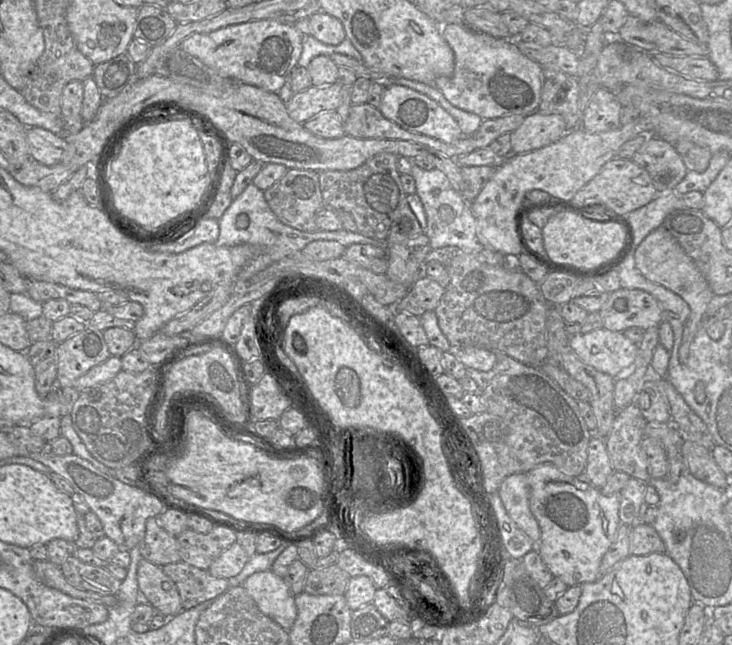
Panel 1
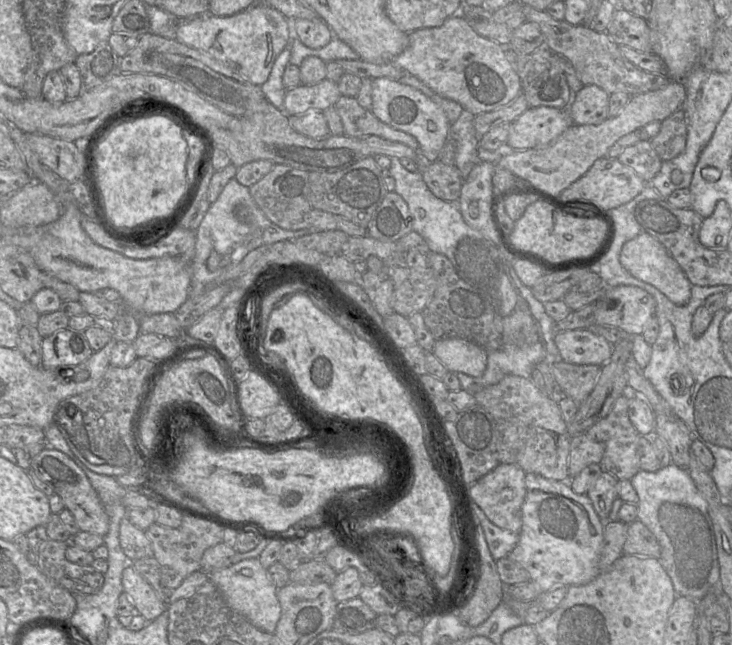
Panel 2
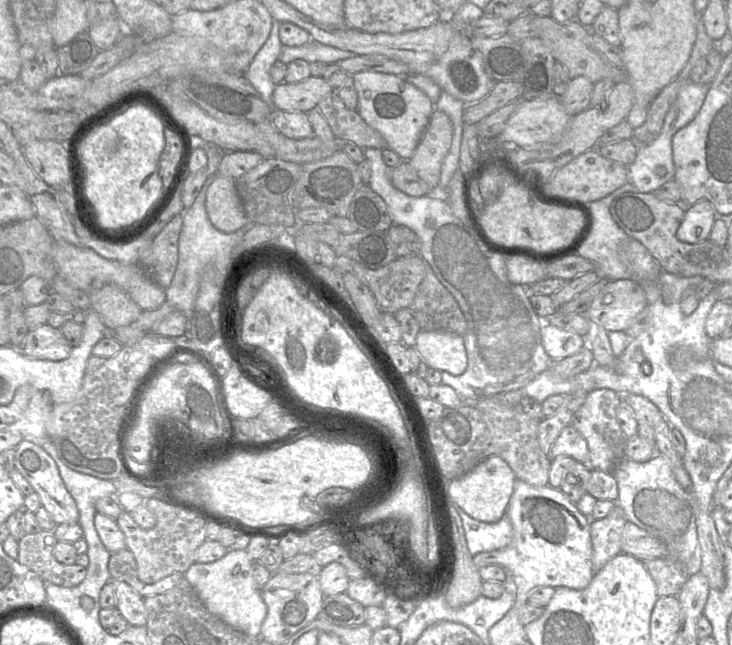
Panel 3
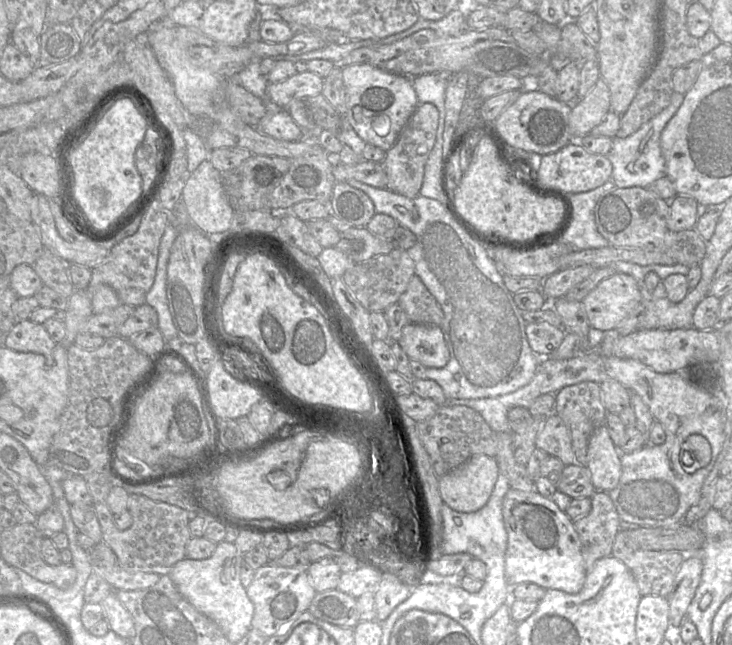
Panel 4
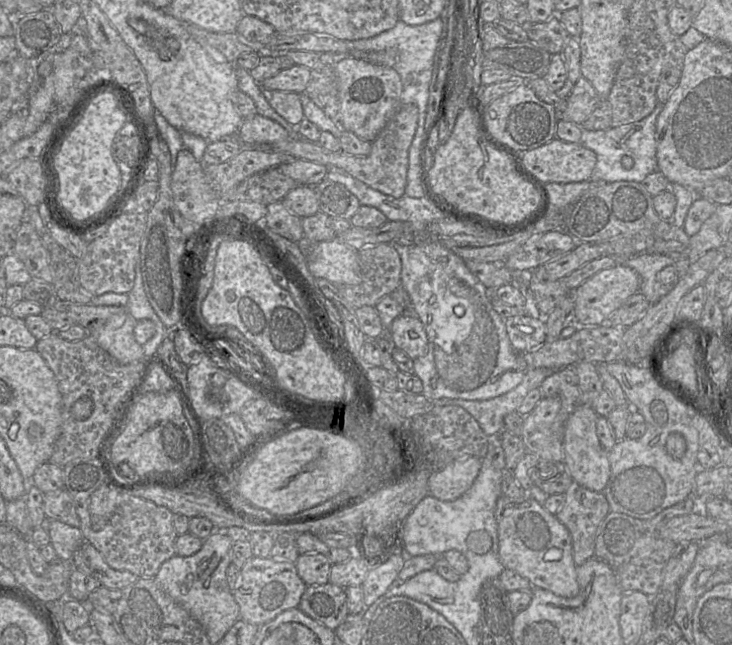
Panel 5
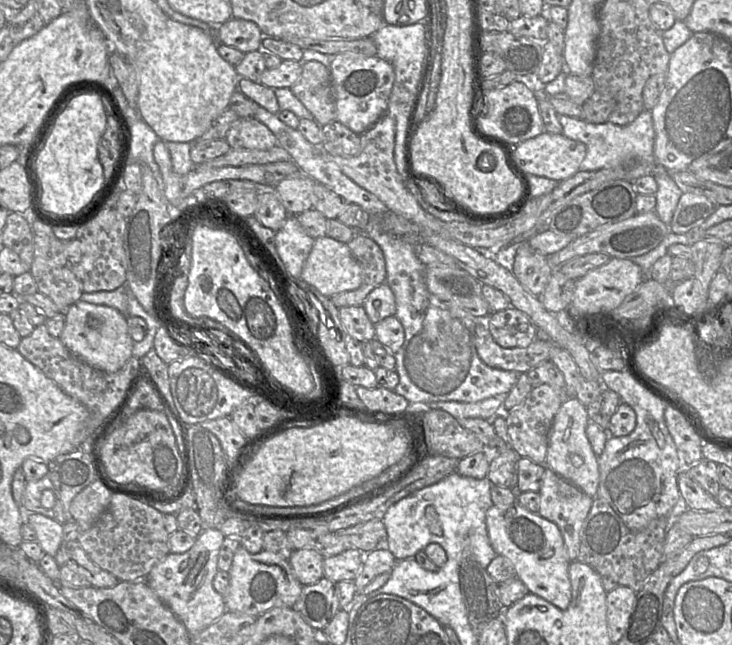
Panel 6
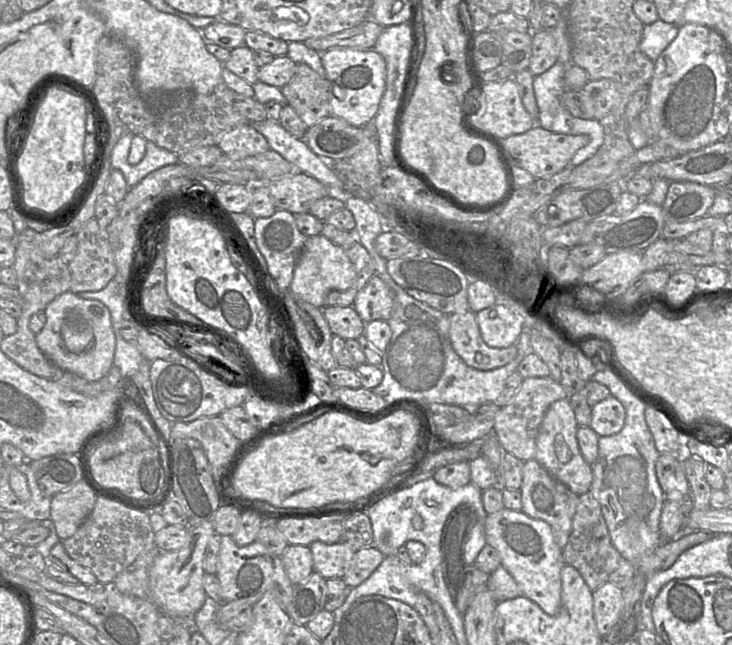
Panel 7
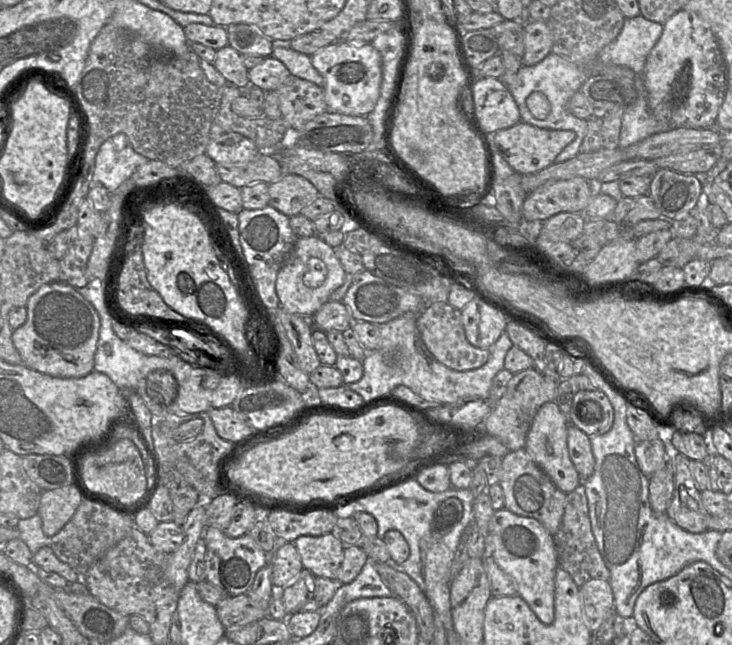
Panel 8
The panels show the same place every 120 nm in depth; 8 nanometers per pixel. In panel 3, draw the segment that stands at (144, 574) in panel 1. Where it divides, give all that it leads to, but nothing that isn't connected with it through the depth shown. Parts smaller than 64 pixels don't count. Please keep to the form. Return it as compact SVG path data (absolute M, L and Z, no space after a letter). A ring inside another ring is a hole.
M111 578L110 581L113 583L118 612L129 626L145 626L146 609L143 597L122 581Z

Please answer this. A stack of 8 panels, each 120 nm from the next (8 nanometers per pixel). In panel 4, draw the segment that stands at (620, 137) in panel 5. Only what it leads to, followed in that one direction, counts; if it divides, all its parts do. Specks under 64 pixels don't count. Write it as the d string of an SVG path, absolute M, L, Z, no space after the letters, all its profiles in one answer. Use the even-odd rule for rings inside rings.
M674 92L669 104L654 118L644 123L636 132L625 138L612 138L612 148L607 158L612 164L611 181L616 187L648 186L658 178L666 175L665 159L661 150L661 133L666 124L675 115L684 100L684 94Z

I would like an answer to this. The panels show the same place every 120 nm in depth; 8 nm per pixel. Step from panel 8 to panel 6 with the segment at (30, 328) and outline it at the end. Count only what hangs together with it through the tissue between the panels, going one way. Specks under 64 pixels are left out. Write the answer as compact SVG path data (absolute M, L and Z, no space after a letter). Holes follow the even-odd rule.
M79 300L64 312L64 328L59 337L65 347L92 367L114 373L120 370L131 358L134 341L128 333L125 317L116 309Z

